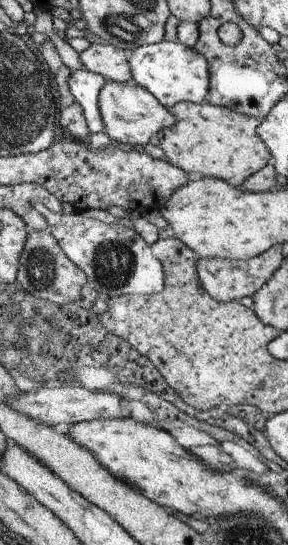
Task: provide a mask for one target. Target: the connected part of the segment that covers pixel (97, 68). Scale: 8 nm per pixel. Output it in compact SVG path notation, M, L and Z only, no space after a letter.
M99 40L80 53L80 60L87 70L102 75L111 82L132 81L128 59L129 53L123 49Z

